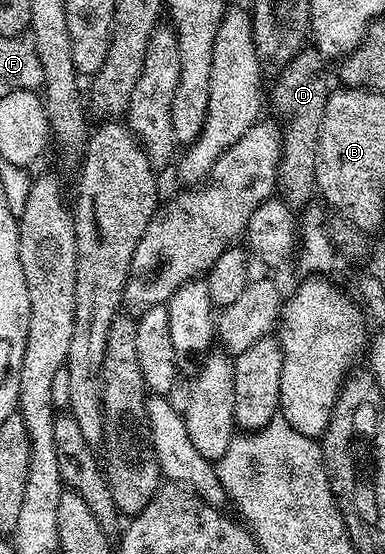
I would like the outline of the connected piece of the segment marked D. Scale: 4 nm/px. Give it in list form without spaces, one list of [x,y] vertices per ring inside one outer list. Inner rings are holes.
[[[305,47],[289,64],[279,69],[277,76],[280,77],[272,84],[272,108],[282,121],[276,192],[285,205],[288,203],[297,210],[303,210],[313,203],[318,192],[318,130],[322,130],[322,114],[326,114],[326,102],[338,84],[337,77],[333,73],[331,76],[324,64],[327,64],[325,57],[321,56],[315,47]]]

